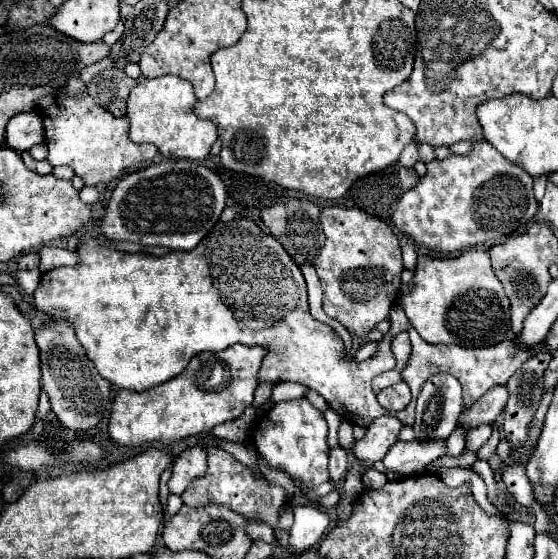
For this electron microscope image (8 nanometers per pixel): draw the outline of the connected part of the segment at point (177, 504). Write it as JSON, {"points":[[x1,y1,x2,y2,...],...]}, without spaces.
{"points":[[170,494,168,497,167,511,166,515,164,515,164,519,166,519,166,521,170,521,170,519,179,511,180,507,182,507,182,504,180,496]]}

